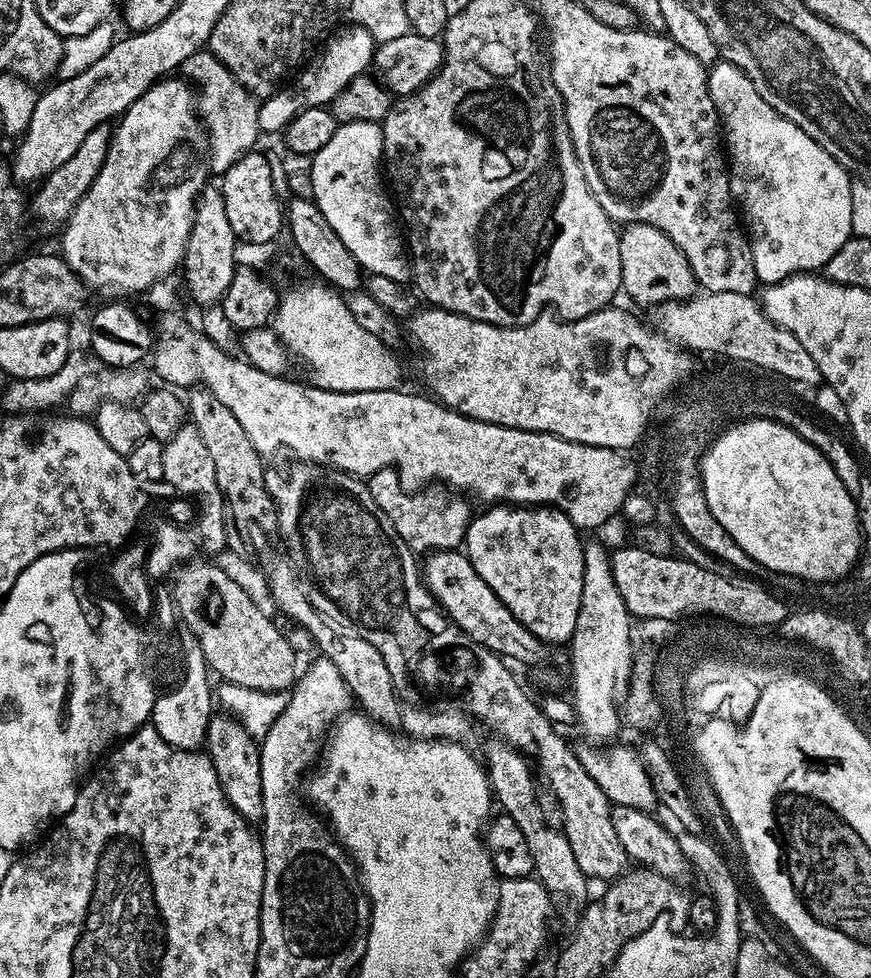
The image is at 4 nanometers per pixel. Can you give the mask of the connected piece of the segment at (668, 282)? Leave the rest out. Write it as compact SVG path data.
M626 224L620 232L622 288L636 304L653 306L671 300L684 301L697 291L696 275L690 270L682 250L654 226Z

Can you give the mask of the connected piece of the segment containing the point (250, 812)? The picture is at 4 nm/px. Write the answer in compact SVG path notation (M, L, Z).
M216 714L208 723L206 755L218 774L218 782L222 786L228 804L234 806L234 810L238 810L238 814L249 824L259 825L264 815L262 814L262 770L257 741L232 716Z

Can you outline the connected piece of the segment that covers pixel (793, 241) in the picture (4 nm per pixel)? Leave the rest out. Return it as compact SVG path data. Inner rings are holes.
M717 62L707 69L707 73L710 98L720 117L726 156L730 161L728 185L732 187L735 203L750 233L757 281L764 286L779 284L787 276L812 274L823 269L852 236L850 174L837 160L830 158L810 134L778 114L778 110L758 94L752 79L742 70L727 62Z

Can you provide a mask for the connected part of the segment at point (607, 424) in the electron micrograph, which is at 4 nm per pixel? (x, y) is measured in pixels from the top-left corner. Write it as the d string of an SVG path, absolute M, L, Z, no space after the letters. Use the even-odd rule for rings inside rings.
M424 306L407 321L406 332L412 335L413 342L424 355L427 391L445 408L507 428L549 432L570 442L628 450L632 448L632 438L638 434L646 406L653 396L668 383L675 383L676 375L686 375L694 356L644 320L635 320L630 313L616 307L600 308L577 320L562 320L545 314L521 328L500 328L497 324L459 316L445 308ZM636 348L645 364L640 384L636 384ZM604 408L620 408L620 412L614 413L611 420L604 416Z

